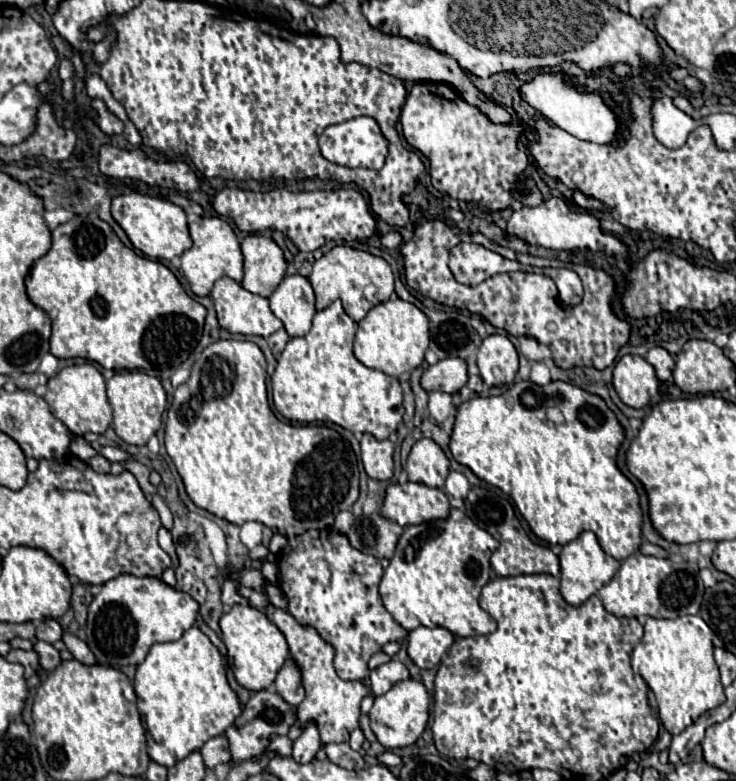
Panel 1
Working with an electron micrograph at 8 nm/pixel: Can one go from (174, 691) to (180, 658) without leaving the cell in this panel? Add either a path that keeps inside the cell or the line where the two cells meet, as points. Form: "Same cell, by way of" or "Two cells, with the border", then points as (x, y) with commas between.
Same cell, by way of (163, 681), (173, 667)

